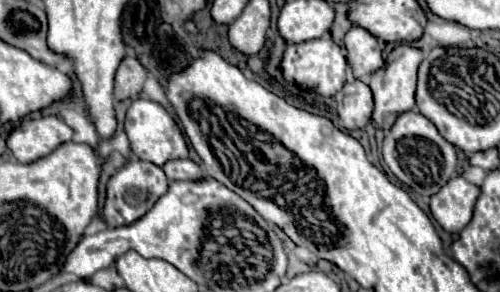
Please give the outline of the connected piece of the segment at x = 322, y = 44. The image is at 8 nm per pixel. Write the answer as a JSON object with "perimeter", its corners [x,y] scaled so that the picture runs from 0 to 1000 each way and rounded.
{"perimeter":[[[634,130],[634,137],[618,137],[618,144],[578,151],[566,185],[562,233],[566,233],[566,260],[578,281],[590,281],[598,301],[618,301],[646,329],[670,329],[690,288],[694,205],[690,205],[682,164],[666,137]]]}

